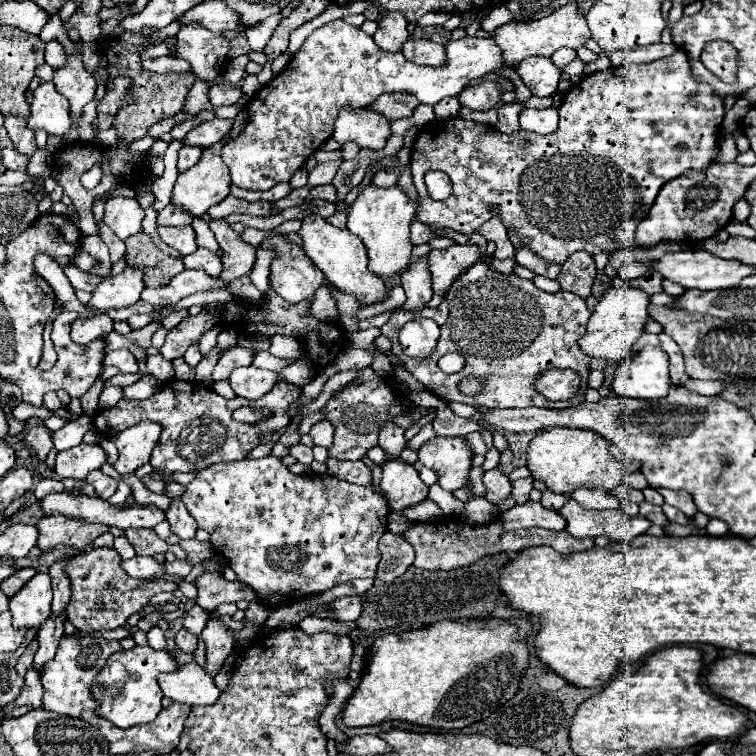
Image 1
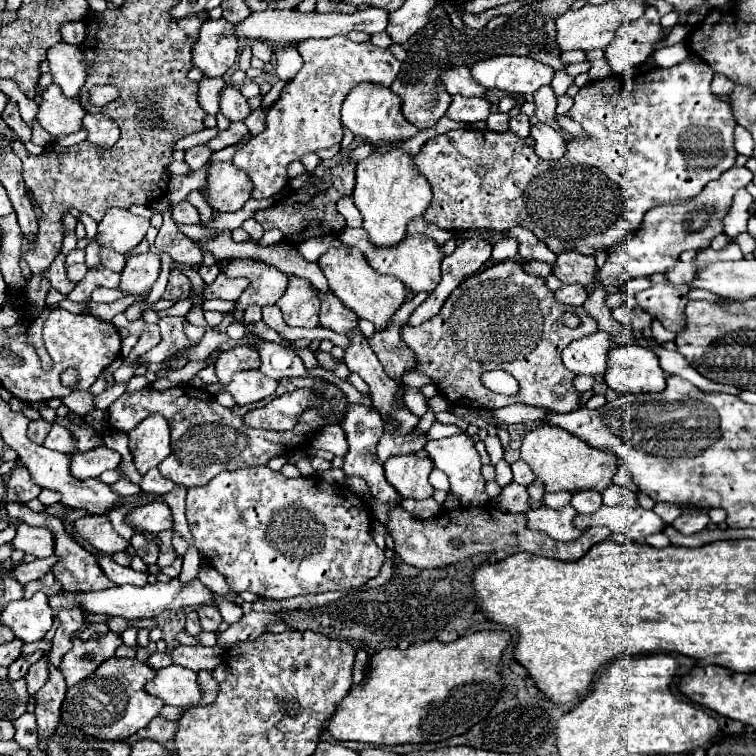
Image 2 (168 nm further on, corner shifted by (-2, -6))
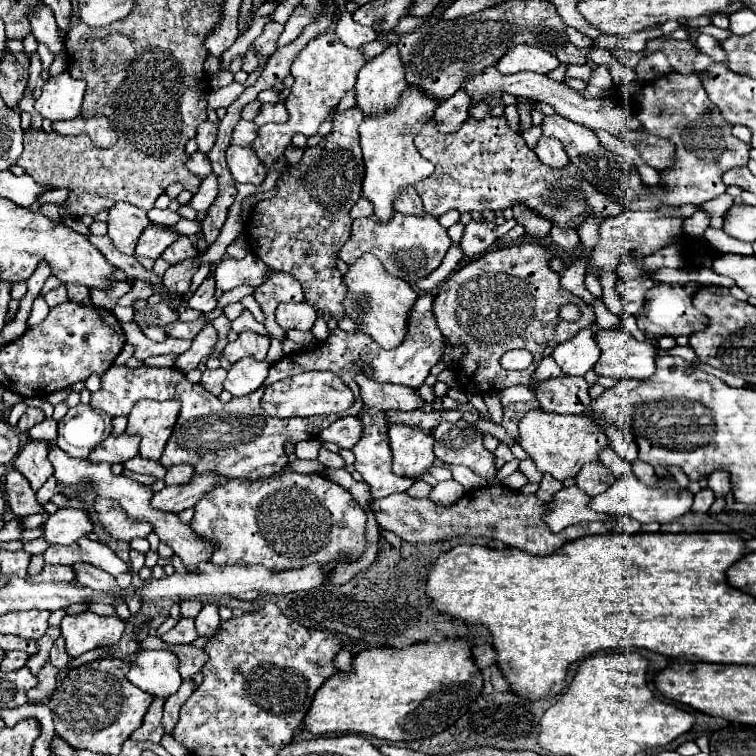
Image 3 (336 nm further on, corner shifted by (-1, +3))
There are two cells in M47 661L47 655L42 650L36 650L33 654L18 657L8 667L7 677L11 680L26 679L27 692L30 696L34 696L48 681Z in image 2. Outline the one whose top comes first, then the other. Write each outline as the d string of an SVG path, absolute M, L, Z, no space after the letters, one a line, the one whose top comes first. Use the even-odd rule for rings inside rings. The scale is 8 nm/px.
M36 650L33 654L18 657L18 659L16 659L15 662L13 662L13 664L10 664L8 667L7 677L11 680L24 679L24 675L28 673L28 669L30 669L31 666L35 664L35 662L41 660L44 655L44 651Z
M45 654L41 660L35 662L28 669L28 673L24 675L24 679L27 682L27 692L29 692L30 696L34 696L42 686L44 686L45 682L48 681L49 672L47 666L47 655Z

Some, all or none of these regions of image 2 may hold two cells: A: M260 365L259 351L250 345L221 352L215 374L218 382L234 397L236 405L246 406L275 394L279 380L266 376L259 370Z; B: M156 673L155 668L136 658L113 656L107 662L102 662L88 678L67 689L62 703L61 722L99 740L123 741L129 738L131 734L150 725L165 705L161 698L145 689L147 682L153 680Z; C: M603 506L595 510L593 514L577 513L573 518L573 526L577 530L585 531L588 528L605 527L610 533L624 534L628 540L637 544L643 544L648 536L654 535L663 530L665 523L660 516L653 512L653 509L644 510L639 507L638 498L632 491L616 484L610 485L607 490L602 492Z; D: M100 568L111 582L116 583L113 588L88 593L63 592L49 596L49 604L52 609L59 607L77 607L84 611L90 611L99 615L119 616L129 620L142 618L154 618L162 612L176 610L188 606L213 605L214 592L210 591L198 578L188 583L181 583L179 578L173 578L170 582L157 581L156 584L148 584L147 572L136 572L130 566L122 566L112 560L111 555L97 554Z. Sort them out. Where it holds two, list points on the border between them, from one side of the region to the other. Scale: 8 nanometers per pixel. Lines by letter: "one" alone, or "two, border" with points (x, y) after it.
A: two, border (258, 369), (238, 370), (230, 378), (226, 386)
B: one
C: two, border (603, 505), (621, 505), (638, 507)
D: two, border (147, 583), (143, 585), (134, 585), (132, 583), (116, 585)

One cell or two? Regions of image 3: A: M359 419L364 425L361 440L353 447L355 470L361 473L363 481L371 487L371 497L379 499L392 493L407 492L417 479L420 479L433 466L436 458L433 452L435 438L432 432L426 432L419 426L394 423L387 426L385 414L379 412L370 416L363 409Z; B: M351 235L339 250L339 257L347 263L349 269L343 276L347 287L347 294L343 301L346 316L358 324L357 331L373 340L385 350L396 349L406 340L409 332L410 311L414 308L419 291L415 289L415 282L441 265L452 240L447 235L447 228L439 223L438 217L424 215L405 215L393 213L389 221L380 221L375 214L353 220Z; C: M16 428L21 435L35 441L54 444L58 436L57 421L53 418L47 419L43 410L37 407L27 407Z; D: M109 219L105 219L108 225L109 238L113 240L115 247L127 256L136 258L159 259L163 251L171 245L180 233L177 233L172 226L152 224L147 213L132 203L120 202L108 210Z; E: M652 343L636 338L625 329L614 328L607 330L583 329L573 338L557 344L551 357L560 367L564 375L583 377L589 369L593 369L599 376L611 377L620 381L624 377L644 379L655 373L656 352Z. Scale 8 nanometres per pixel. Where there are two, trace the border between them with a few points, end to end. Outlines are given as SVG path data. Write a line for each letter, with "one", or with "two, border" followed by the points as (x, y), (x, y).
A: two, border (388, 426), (387, 436), (391, 452), (392, 470), (401, 476), (412, 476), (416, 479)
B: two, border (350, 266), (365, 252), (370, 252), (388, 273), (402, 278), (413, 285)
C: two, border (46, 418), (34, 424), (25, 435)
D: two, border (151, 224), (138, 236), (134, 255)
E: two, border (595, 331), (593, 336), (599, 350), (599, 355), (592, 366), (593, 368)

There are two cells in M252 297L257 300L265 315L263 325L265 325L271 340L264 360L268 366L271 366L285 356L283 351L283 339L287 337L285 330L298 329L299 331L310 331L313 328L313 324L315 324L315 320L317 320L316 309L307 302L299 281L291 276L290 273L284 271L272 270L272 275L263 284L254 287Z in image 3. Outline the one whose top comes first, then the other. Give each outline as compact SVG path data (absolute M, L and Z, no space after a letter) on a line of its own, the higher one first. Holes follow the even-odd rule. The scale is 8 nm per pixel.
M272 270L272 275L263 284L254 287L252 297L257 300L265 315L263 325L269 333L270 347L265 356L268 366L283 358L283 339L287 337L286 331L280 328L276 321L276 310L279 303L307 302L302 285L290 273Z
M309 302L279 303L276 310L276 321L283 330L310 331L317 320L316 309Z

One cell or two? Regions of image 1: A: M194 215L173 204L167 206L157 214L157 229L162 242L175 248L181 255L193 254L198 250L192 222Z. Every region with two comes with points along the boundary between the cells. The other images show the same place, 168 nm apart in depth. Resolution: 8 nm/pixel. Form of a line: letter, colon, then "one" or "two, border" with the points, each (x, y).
A: two, border (190, 225), (174, 225), (158, 226)

